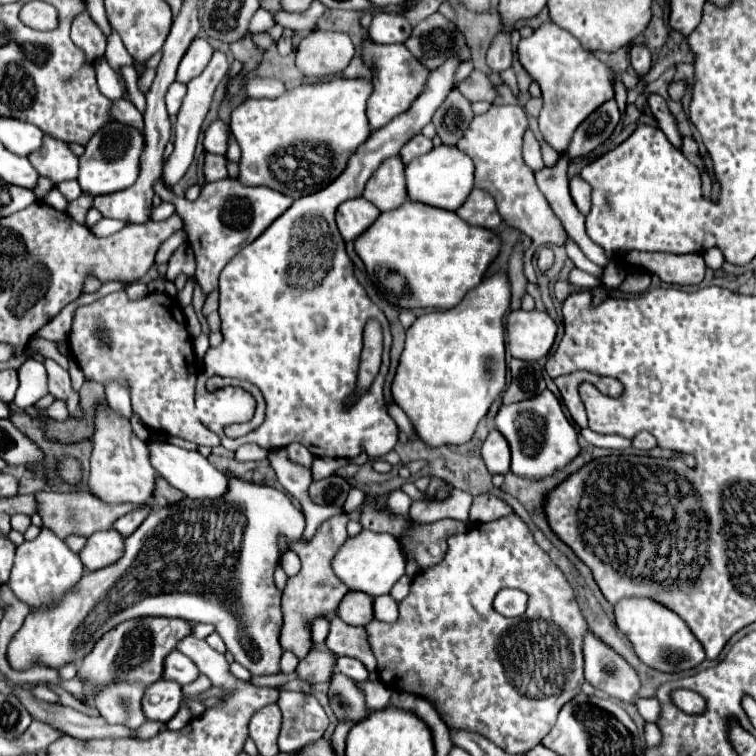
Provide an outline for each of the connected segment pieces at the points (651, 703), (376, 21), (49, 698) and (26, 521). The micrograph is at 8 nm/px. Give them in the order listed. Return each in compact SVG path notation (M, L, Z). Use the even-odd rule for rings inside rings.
M650 697L650 699L638 699L636 707L638 707L640 715L642 715L646 721L650 721L650 723L658 723L662 707L660 707L660 701L658 701L656 697Z
M378 13L372 19L368 37L376 43L404 43L412 33L410 23L402 15Z
M36 687L36 689L32 689L32 695L36 697L36 699L40 699L40 701L46 701L46 703L58 703L58 697L56 697L56 693L52 693L48 687Z
M16 513L16 515L10 519L10 523L12 523L12 529L16 529L16 531L20 531L20 533L26 533L26 529L32 525L30 517L28 517L28 515L22 515L22 513Z

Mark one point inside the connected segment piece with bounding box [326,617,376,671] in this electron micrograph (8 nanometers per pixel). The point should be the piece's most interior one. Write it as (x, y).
(343, 639)

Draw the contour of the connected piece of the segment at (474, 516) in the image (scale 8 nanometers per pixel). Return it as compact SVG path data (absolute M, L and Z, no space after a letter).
M484 493L484 495L474 497L472 509L470 509L470 521L472 523L488 523L494 519L512 515L512 513L514 513L514 509L504 499Z

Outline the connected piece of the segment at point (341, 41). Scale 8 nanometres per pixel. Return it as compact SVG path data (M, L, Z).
M312 31L298 45L296 67L306 79L322 81L342 73L354 53L356 49L346 33Z

